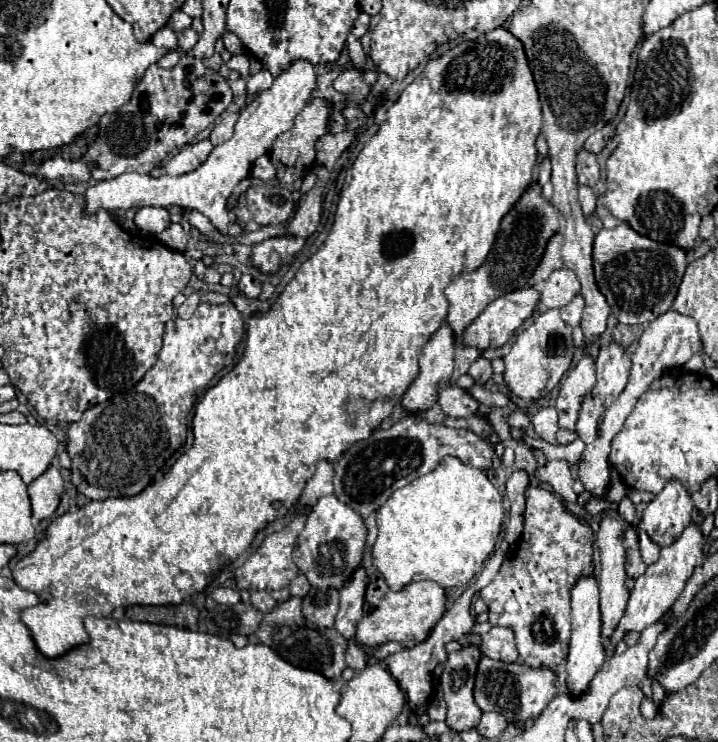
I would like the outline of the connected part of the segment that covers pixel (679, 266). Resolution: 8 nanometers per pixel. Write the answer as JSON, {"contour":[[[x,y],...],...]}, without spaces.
{"contour":[[[624,222],[612,230],[602,228],[594,236],[592,248],[596,286],[620,322],[646,324],[670,310],[688,264],[688,252],[644,238]]]}

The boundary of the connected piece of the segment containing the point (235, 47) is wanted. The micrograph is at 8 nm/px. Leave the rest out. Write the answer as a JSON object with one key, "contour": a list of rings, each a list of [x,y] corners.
{"contour":[[[226,32],[224,38],[222,38],[222,42],[224,42],[224,48],[226,48],[230,54],[242,54],[242,52],[244,52],[242,42],[240,42],[238,36],[232,34],[232,32]]]}

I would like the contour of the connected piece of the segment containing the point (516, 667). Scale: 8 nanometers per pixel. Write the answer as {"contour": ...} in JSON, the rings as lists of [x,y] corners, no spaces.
{"contour":[[[482,656],[476,670],[474,700],[482,712],[500,712],[508,722],[528,722],[542,714],[546,704],[556,696],[558,680],[550,668],[530,668],[526,664],[506,664]]]}

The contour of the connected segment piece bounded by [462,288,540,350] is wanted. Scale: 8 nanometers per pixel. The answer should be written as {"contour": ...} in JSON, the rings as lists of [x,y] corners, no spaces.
{"contour":[[[520,288],[514,292],[508,292],[494,302],[486,306],[486,310],[464,330],[462,334],[462,344],[472,346],[478,350],[488,350],[488,348],[500,348],[508,342],[508,338],[522,326],[522,322],[532,316],[532,310],[538,306],[540,294],[534,288]]]}

